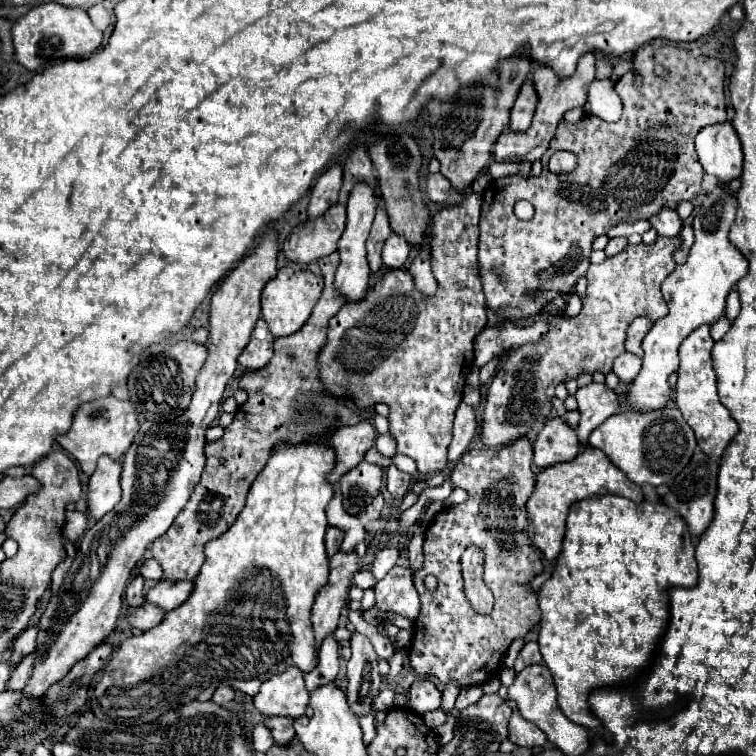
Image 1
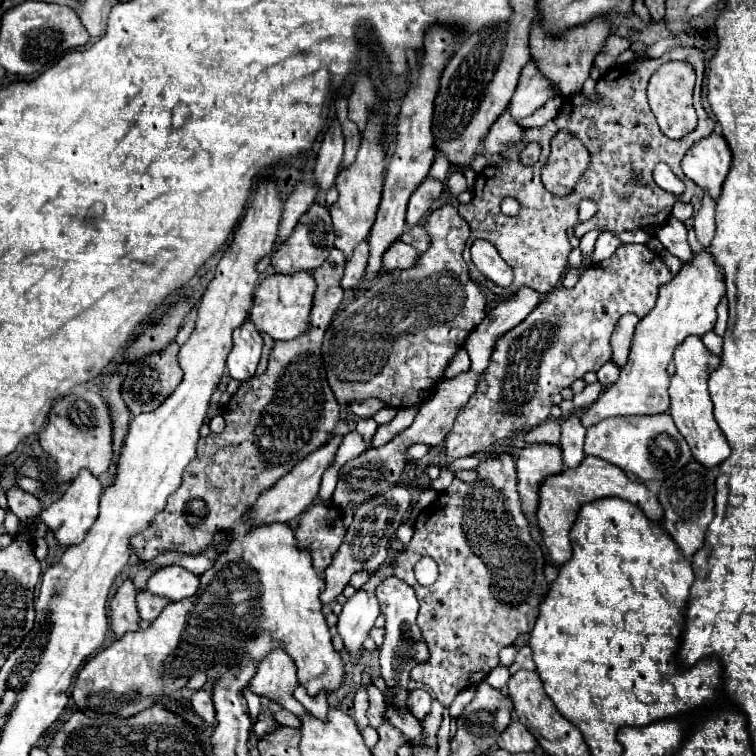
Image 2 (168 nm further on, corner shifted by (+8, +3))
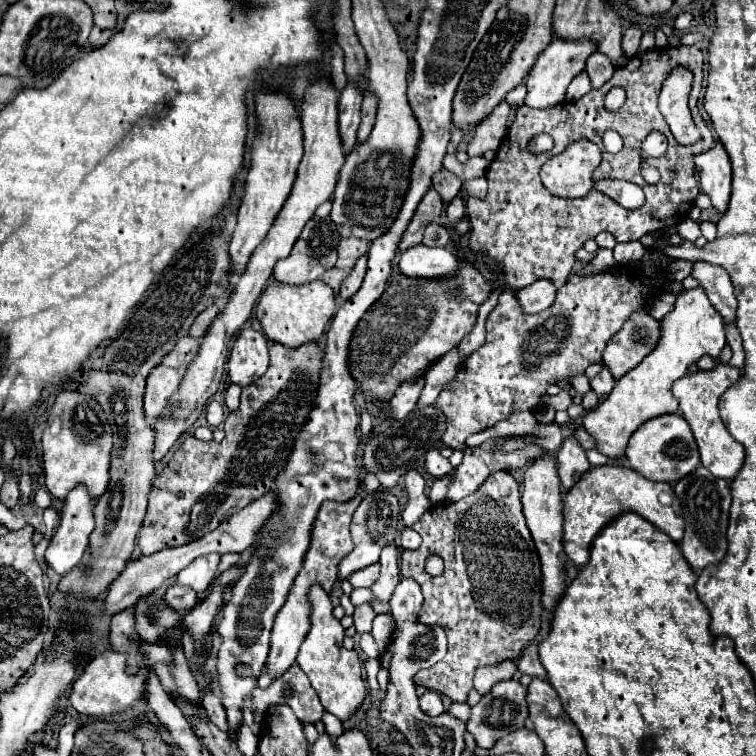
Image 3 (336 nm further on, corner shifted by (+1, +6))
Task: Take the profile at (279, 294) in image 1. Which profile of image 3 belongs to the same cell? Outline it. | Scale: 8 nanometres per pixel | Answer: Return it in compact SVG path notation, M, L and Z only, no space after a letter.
M275 281L265 289L255 307L255 317L259 319L267 339L273 343L281 343L283 347L299 347L317 341L335 313L335 293L323 281L311 281L305 285L281 285Z

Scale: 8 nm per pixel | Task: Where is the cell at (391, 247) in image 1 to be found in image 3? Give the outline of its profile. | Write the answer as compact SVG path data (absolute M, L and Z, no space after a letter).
M417 245L407 249L399 257L399 271L407 277L417 277L417 279L455 277L457 267L459 267L457 253L445 247Z

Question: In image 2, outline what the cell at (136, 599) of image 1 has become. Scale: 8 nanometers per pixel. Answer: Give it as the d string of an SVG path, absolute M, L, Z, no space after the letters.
M126 580L114 594L110 602L110 628L118 638L122 638L128 630L138 630L140 616L136 610L136 588L132 580Z

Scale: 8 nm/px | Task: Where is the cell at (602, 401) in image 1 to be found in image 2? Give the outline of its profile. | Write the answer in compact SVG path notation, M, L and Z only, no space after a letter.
M564 418L560 448L564 454L566 468L574 468L582 462L582 458L584 458L584 434L586 434L586 428L582 426L580 418Z

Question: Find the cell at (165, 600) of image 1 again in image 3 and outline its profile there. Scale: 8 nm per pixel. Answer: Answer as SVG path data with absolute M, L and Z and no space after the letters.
M211 553L207 557L199 557L199 561L193 561L187 569L183 569L177 575L179 585L187 585L195 589L197 593L205 593L207 587L217 579L217 565L221 561L219 553Z

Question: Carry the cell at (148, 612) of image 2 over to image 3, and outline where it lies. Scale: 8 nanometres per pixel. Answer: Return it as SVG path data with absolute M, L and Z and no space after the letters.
M173 585L167 593L165 593L165 603L173 609L177 609L179 613L191 609L197 601L199 601L199 595L193 591L193 589L187 589L183 585Z

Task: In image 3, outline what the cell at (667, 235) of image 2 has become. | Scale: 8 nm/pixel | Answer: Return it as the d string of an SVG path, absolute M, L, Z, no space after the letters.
M699 261L699 263L695 263L695 269L693 269L691 275L701 281L711 305L723 317L723 321L735 323L737 299L733 295L733 285L731 285L727 271L719 265Z

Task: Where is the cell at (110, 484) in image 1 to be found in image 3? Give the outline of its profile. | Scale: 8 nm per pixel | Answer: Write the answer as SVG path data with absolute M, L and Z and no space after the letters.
M83 485L75 487L75 489L67 495L67 499L65 499L65 503L63 503L61 519L59 519L59 529L57 529L55 535L51 537L51 545L49 545L47 551L45 551L45 561L47 561L47 565L49 565L55 573L65 575L65 573L69 573L69 571L81 561L81 557L83 557L83 553L85 553L85 549L87 549L87 545L89 545L89 535L91 535L91 531L93 531L93 527L95 527L93 507L95 507L95 503L93 503L93 499L89 497L89 493L87 493L87 489L85 489Z

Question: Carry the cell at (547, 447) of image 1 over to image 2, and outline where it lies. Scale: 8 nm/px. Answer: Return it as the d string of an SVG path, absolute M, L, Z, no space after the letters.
M530 444L526 448L522 448L520 458L516 460L516 470L518 470L518 492L522 498L522 508L524 514L530 518L530 526L534 530L538 530L536 526L536 506L538 506L538 486L542 484L542 480L550 474L558 474L564 470L564 462L562 462L562 452L558 448L558 444Z

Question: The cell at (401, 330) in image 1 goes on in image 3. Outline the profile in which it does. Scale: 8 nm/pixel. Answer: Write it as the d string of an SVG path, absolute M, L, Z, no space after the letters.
M465 259L457 277L423 281L401 273L393 275L393 283L383 293L385 307L379 299L359 321L351 341L349 367L367 399L389 401L401 381L423 375L433 361L457 347L465 333L473 329L477 309L489 293L491 285Z

